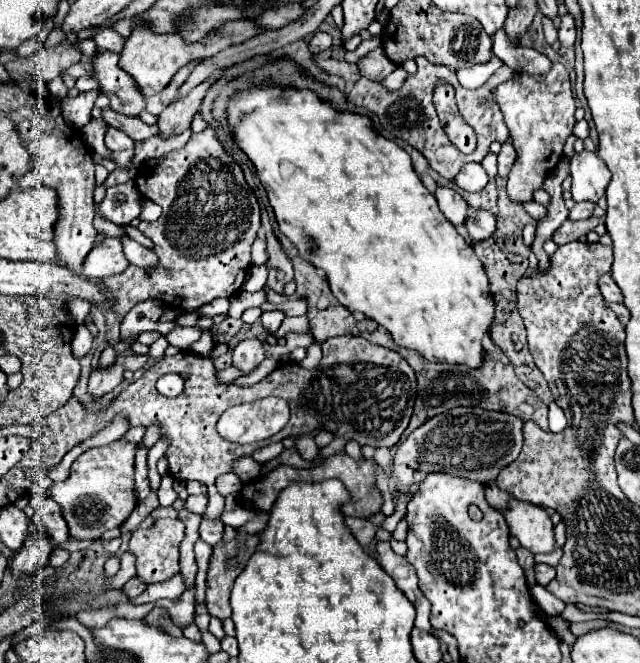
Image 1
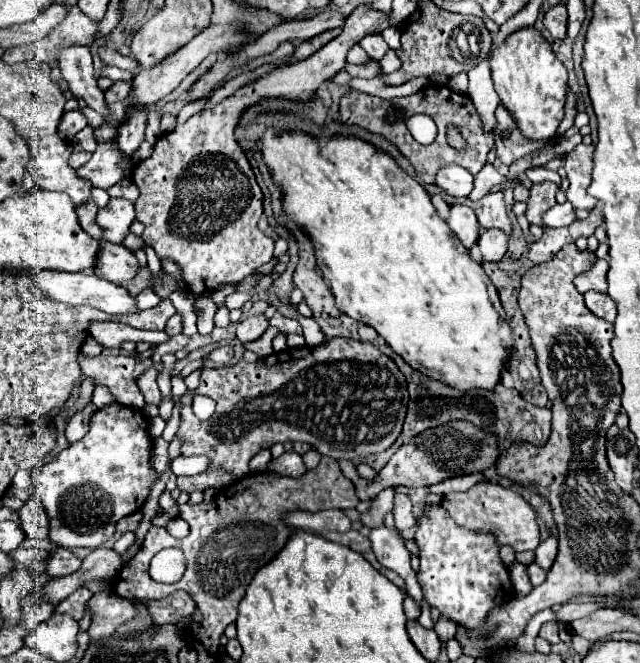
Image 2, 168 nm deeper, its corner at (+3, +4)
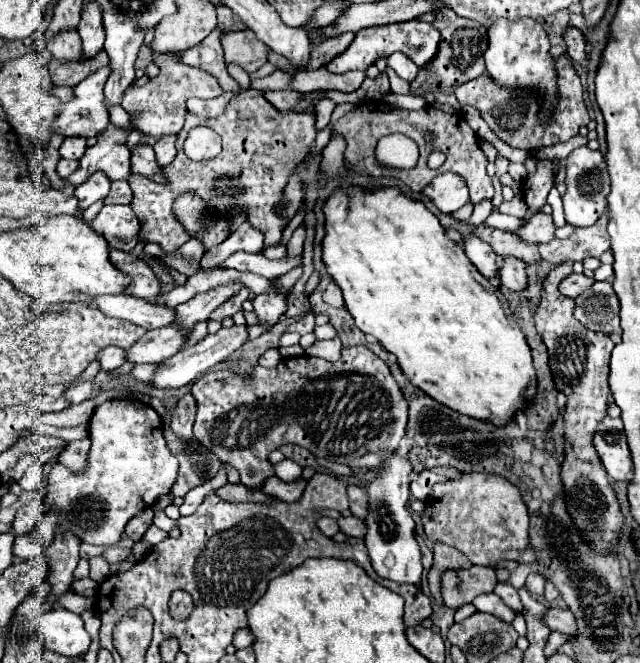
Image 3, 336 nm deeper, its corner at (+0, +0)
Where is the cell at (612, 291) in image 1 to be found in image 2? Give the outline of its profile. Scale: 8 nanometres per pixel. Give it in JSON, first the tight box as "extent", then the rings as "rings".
{"extent":[575,259,609,293],"rings":[[[599,259],[593,269],[581,273],[575,277],[575,285],[581,293],[585,291],[601,291],[601,293],[607,293],[607,267],[609,263],[605,259]]]}

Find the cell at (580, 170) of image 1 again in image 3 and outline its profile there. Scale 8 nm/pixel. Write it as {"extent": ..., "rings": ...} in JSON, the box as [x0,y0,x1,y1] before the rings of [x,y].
{"extent":[562,147,610,227],"rings":[[[588,147],[574,149],[566,159],[566,193],[562,197],[564,217],[574,227],[590,227],[598,221],[598,217],[606,211],[606,197],[610,191],[610,179],[606,169],[606,159],[600,151],[592,151]]]}

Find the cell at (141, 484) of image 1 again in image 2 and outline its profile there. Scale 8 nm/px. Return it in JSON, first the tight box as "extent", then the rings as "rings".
{"extent":[149,417,165,441],"rings":[[[161,417],[149,419],[149,437],[151,437],[151,441],[157,441],[161,437],[163,429],[165,429],[165,421]]]}

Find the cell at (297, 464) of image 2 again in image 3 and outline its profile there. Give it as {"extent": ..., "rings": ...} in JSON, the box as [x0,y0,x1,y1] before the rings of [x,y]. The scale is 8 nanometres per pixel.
{"extent":[262,477,306,503],"rings":[[[270,477],[264,483],[262,491],[268,493],[268,495],[272,495],[272,497],[276,497],[276,499],[280,499],[280,501],[284,501],[284,503],[294,503],[294,501],[298,501],[302,497],[304,487],[306,487],[304,479],[292,481],[292,483],[284,483],[278,477]]]}

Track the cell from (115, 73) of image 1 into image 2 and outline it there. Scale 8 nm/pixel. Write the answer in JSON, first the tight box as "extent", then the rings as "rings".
{"extent":[117,107,149,155],"rings":[[[133,107],[133,111],[129,111],[129,119],[125,119],[121,131],[117,131],[117,145],[125,155],[133,155],[133,151],[145,139],[147,113],[149,107],[139,107],[139,109]]]}

